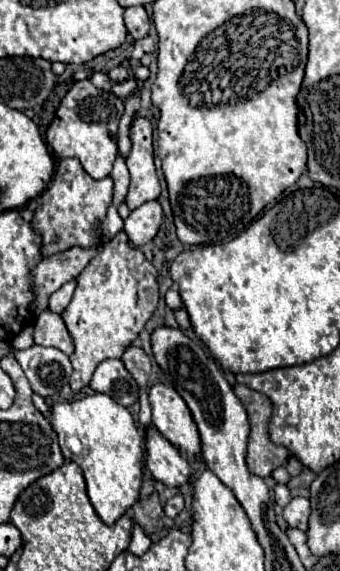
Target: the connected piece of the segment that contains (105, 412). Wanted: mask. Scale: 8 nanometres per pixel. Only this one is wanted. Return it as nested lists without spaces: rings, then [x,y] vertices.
[[[92,394],[72,402],[48,404],[46,418],[58,434],[64,458],[82,468],[96,514],[106,524],[114,524],[138,500],[142,488],[142,434],[132,414],[108,394]]]

